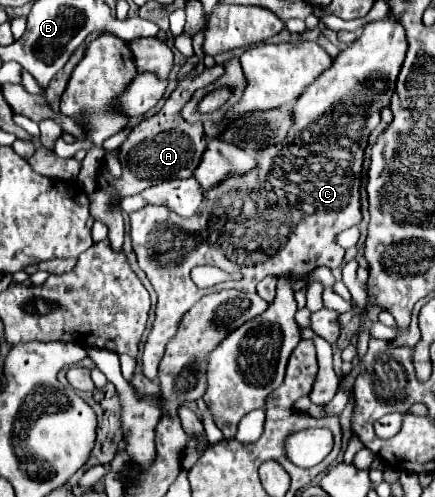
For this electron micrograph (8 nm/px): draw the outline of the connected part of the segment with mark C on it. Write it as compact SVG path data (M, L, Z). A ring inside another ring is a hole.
M393 16L369 22L363 34L347 50L339 52L333 64L297 98L291 108L293 126L287 138L275 146L267 146L265 162L263 154L257 156L257 168L253 172L229 176L217 188L205 190L205 200L197 216L189 220L177 216L171 208L151 204L129 216L129 234L139 268L147 274L157 294L153 330L141 354L145 378L157 378L157 362L163 356L165 344L175 334L181 316L201 296L219 288L255 292L257 282L265 276L297 278L309 276L319 266L327 266L329 270L341 266L345 248L335 238L363 220L359 188L363 182L365 150L371 132L381 122L379 112L391 104L405 50L403 26ZM245 186L267 188L253 196L253 192L245 192ZM235 242L255 242L255 264L243 266L235 262L237 256L231 252L239 248L233 246ZM201 264L217 266L227 274L241 272L243 280L227 280L213 290L201 290L189 278L191 268Z

